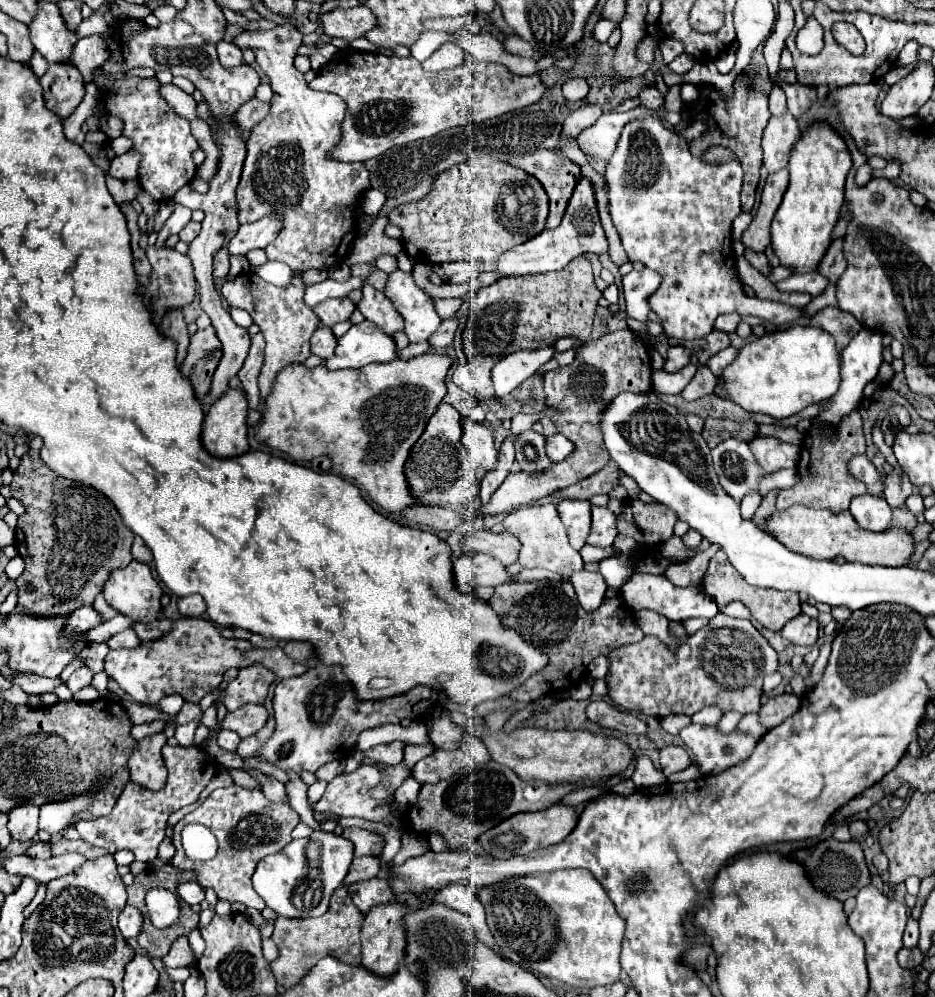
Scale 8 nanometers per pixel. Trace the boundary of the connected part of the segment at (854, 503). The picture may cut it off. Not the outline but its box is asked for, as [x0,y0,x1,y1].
[849,494,893,532]

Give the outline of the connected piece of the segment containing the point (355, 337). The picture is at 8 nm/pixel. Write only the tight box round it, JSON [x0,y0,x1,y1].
[325,320,397,368]

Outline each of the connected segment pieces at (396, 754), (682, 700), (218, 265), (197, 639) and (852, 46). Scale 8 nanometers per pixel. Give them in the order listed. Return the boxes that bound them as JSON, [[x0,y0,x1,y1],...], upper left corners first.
[[365,742,405,764],[605,614,777,718],[213,246,229,280],[105,618,317,704],[831,22,865,56]]

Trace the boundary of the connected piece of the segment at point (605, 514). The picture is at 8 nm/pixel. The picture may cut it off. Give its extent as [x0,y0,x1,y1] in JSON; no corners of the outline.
[587,508,617,548]

